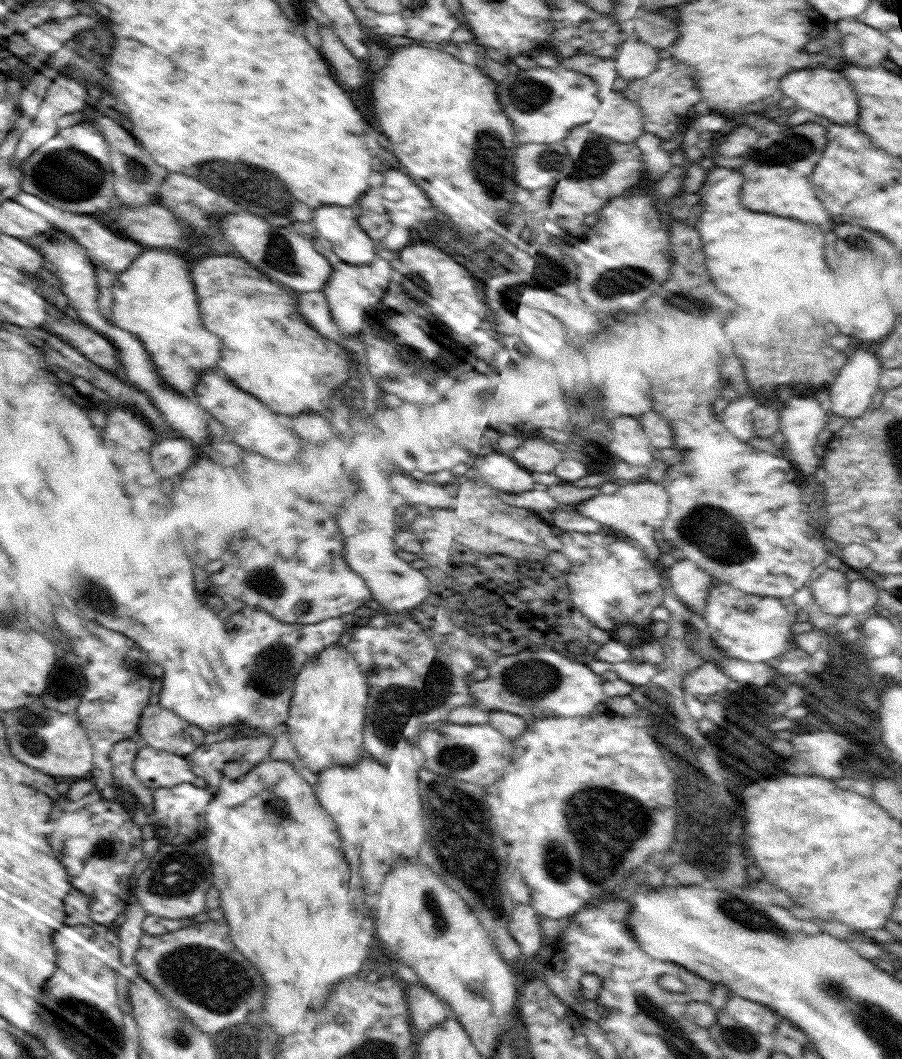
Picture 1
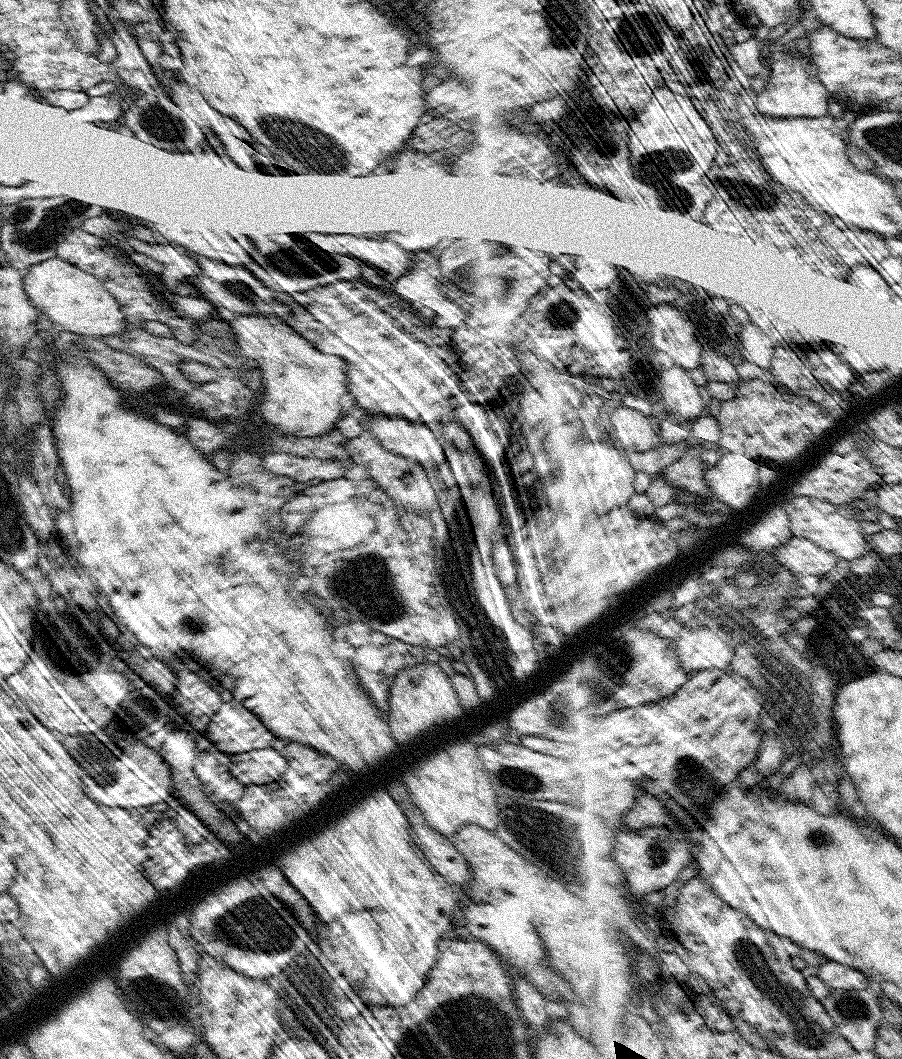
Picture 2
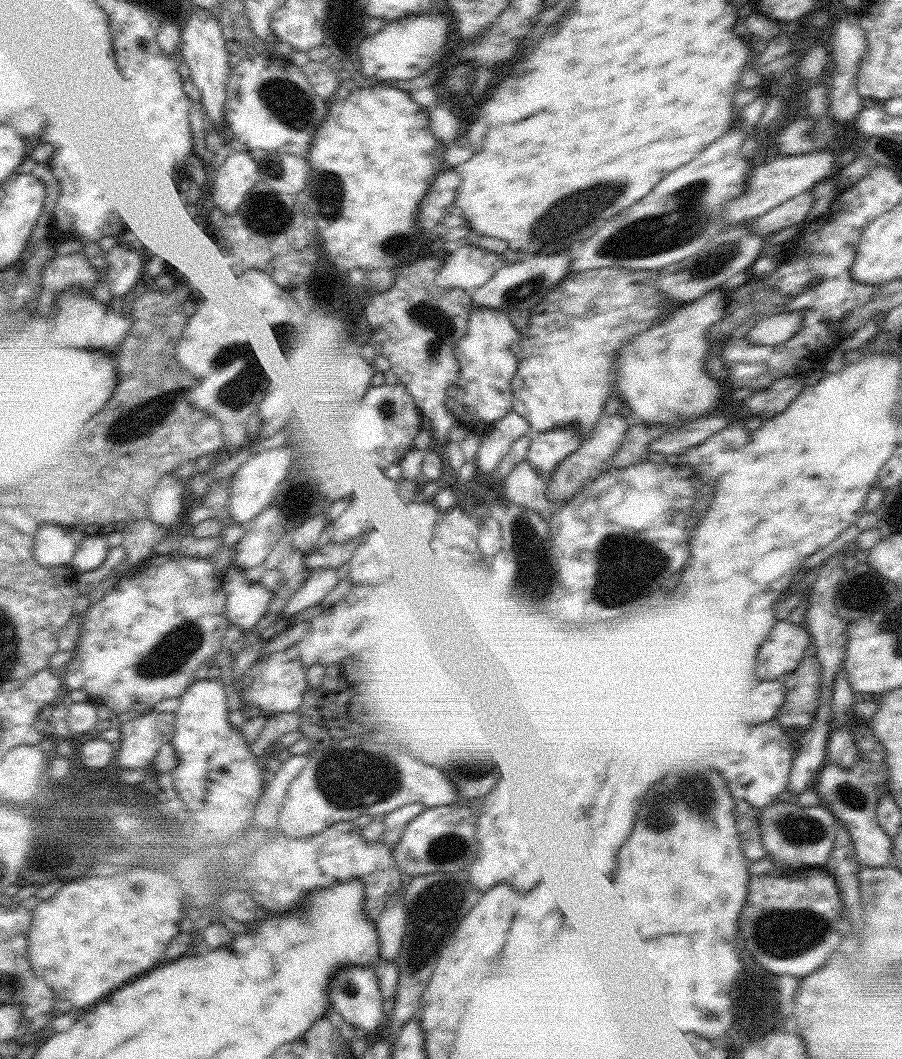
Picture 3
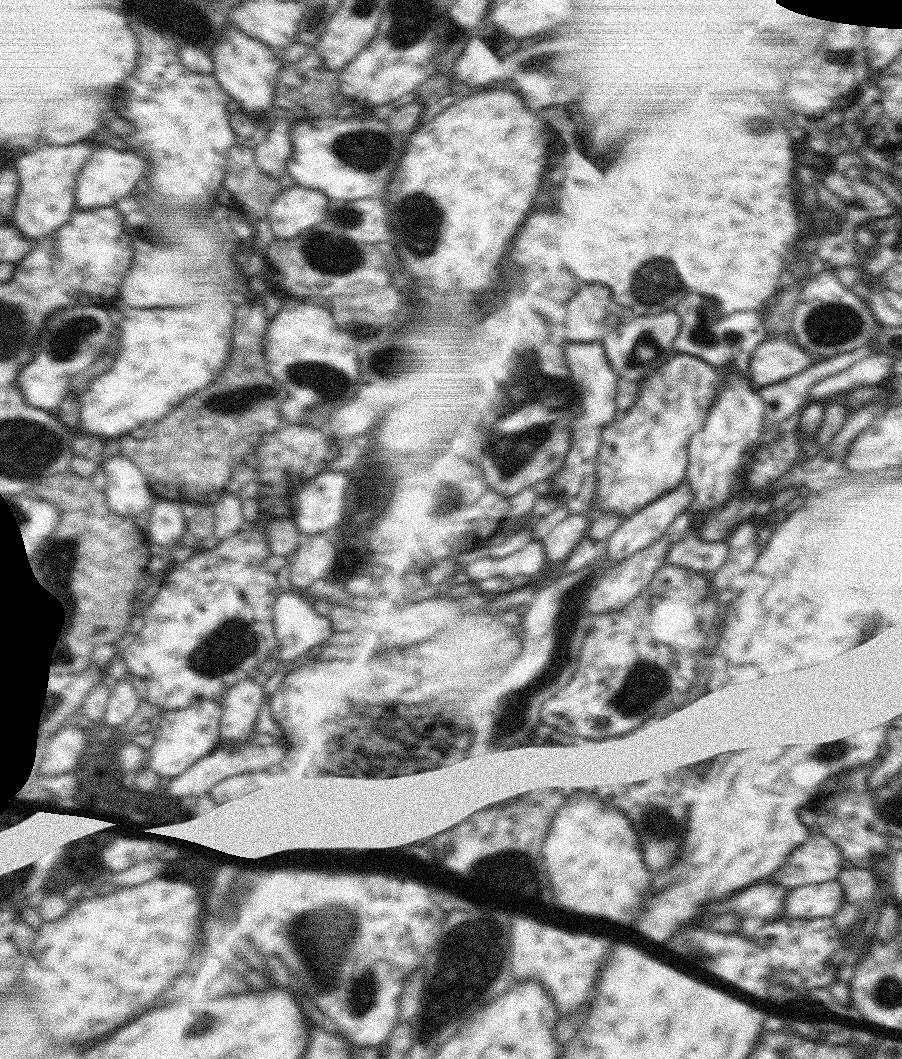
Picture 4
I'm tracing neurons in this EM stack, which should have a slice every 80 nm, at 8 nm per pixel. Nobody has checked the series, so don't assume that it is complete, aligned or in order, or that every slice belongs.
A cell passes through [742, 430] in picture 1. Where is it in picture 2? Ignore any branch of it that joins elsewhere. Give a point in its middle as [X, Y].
[758, 347]

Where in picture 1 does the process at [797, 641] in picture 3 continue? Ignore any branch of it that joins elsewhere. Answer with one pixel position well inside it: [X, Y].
[159, 728]

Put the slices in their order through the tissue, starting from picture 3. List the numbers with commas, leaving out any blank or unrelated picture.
3, 2, 4, 1

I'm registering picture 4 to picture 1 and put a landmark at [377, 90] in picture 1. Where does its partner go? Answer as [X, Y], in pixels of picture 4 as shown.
[542, 128]

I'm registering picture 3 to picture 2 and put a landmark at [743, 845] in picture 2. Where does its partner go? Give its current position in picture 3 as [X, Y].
[270, 983]

